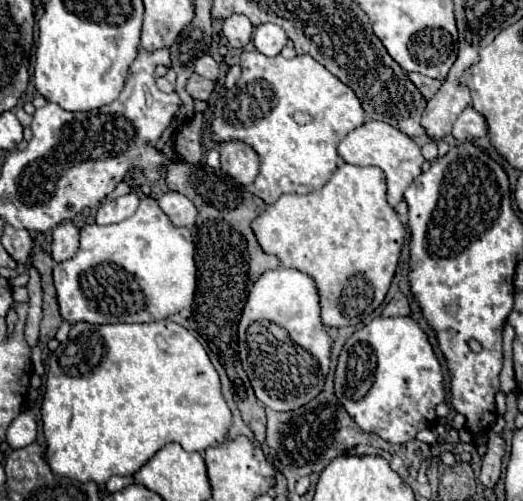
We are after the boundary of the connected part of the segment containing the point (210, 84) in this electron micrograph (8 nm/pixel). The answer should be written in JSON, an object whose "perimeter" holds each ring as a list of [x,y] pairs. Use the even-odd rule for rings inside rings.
{"perimeter":[[[192,74],[192,76],[188,78],[188,82],[186,82],[186,92],[188,92],[194,100],[206,102],[206,100],[210,98],[210,92],[214,90],[214,84],[216,84],[216,80],[206,80],[206,78],[198,76],[198,74]]]}

